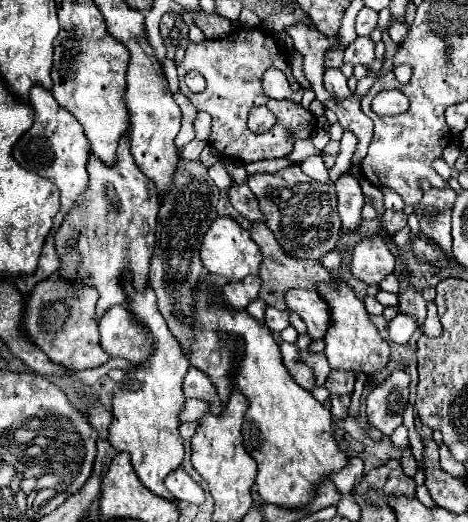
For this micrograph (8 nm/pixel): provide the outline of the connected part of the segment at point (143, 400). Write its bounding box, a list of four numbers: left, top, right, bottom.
[109,279,189,503]

